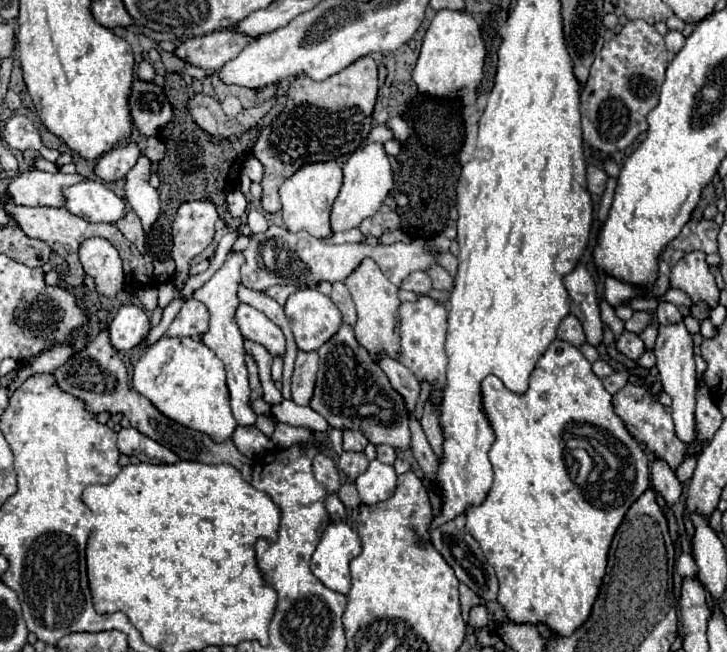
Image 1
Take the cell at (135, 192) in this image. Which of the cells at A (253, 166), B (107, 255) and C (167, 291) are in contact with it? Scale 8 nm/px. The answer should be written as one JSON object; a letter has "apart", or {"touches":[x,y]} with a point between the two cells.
{"A":"apart","B":"apart","C":"apart"}

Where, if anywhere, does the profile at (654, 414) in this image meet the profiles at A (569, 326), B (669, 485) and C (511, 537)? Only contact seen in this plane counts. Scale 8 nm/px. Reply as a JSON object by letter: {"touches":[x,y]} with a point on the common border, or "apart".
{"A":"apart","B":{"touches":[665,461]},"C":{"touches":[623,421]}}

